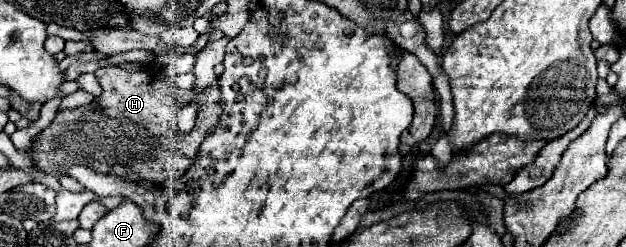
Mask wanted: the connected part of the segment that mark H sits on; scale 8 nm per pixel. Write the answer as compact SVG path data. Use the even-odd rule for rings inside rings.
M107 66L99 68L99 82L103 88L101 100L95 98L93 104L87 106L57 110L53 124L49 124L49 128L45 128L45 132L33 140L33 150L29 150L35 168L57 176L63 188L71 192L86 190L74 178L65 176L65 168L77 164L133 184L165 184L173 178L181 178L195 164L205 136L219 124L221 90L209 86L205 92L197 92L197 104L201 104L201 108L197 110L197 124L193 132L183 134L173 128L177 108L183 108L193 98L193 72L175 76L175 72L165 68L151 74L151 68L129 72L117 66ZM173 78L175 84L181 84L181 88L187 90L175 86Z

